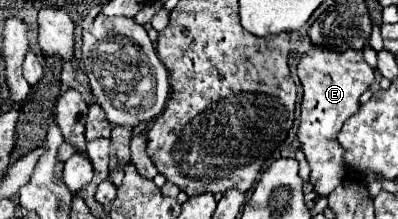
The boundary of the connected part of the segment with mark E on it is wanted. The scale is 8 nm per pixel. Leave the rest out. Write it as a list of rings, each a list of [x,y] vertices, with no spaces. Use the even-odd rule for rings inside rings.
[[[311,45],[297,61],[297,75],[303,85],[303,101],[299,115],[297,137],[301,149],[311,167],[311,183],[319,195],[329,195],[345,179],[345,149],[337,141],[337,133],[349,117],[353,117],[361,103],[359,97],[369,89],[375,79],[373,67],[363,59],[357,49],[345,49],[343,53],[325,49],[325,45]]]

